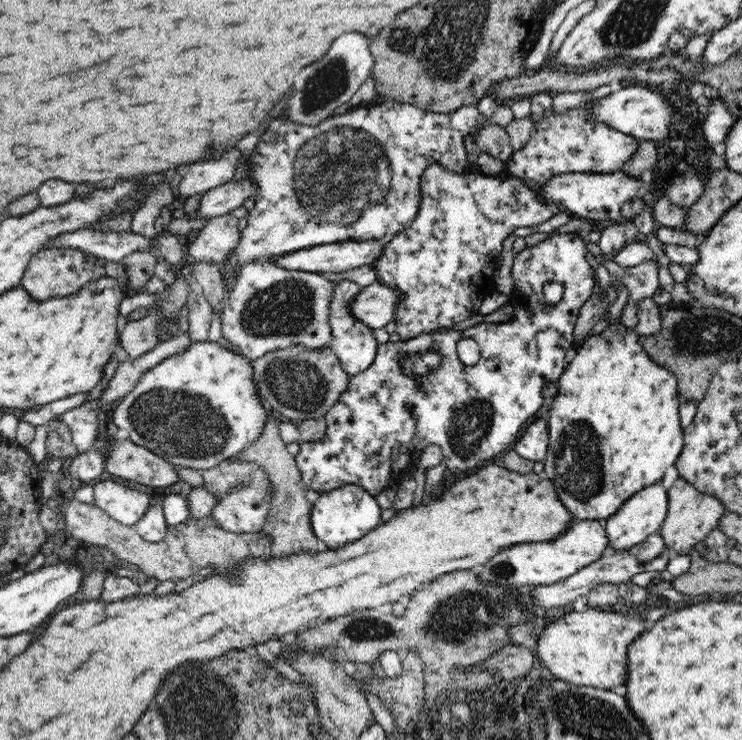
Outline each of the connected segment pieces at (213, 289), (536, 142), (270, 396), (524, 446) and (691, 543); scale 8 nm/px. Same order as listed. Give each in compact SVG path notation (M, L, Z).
M201 263L194 265L192 279L195 279L202 286L203 295L211 304L213 312L221 314L226 306L224 299L224 283L218 272L220 265L208 265Z
M593 102L582 104L581 107L560 116L550 110L542 122L534 125L533 136L526 146L505 162L506 170L536 187L544 186L550 179L562 174L610 174L620 171L625 162L637 152L640 140L604 125L590 123L588 107Z
M290 345L262 353L257 359L247 358L253 372L253 382L260 398L273 410L291 422L322 417L340 398L349 376L343 371L339 358L329 346L310 349Z
M535 420L522 437L512 444L512 449L532 462L543 462L548 444L547 422Z
M682 478L674 481L667 490L667 497L667 515L658 533L662 537L665 549L677 554L678 559L684 556L691 557L695 545L700 544L712 530L717 528L718 519L726 513L725 508L717 498L698 492Z

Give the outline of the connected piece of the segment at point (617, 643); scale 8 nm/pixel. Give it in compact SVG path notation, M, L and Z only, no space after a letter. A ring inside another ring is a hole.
M589 607L585 612L572 611L553 619L537 635L534 657L542 662L552 676L578 686L609 689L620 686L626 668L628 644L644 632L644 622L622 613Z

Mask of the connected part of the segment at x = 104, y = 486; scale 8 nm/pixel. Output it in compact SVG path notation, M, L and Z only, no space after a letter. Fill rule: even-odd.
M106 477L93 484L93 491L94 504L126 526L134 527L155 502L150 495L109 481Z

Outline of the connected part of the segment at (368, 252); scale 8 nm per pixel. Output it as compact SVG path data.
M383 239L334 242L334 244L312 246L290 254L282 254L268 262L282 270L339 273L356 266L374 264L385 242L386 240Z

